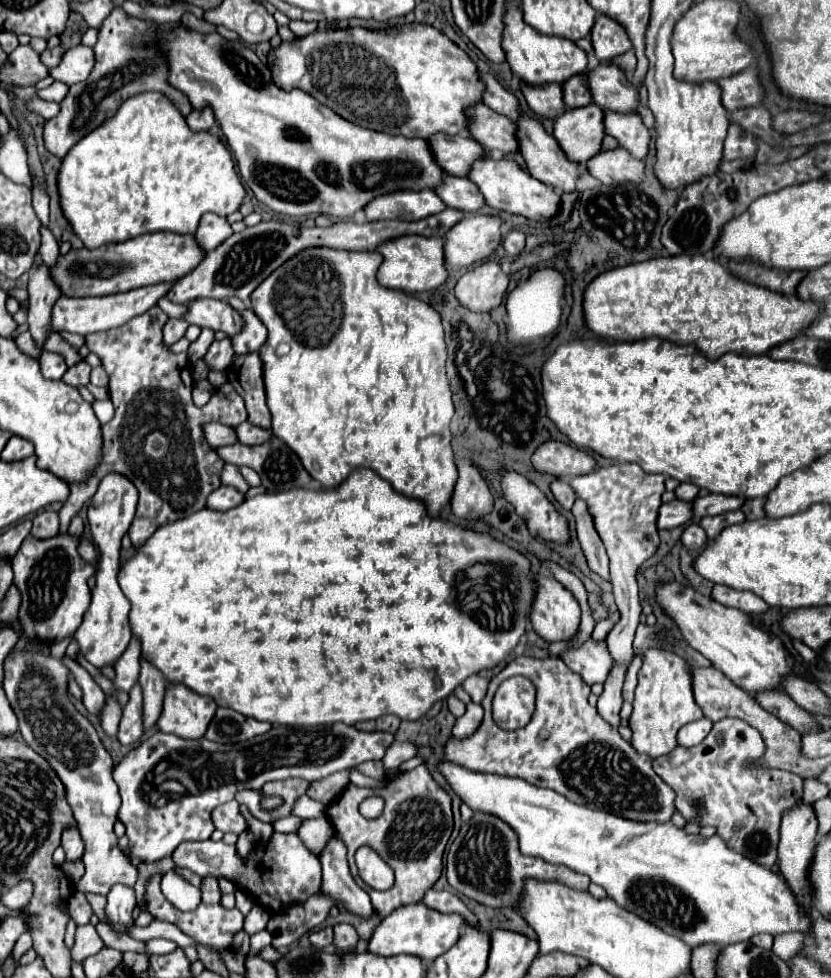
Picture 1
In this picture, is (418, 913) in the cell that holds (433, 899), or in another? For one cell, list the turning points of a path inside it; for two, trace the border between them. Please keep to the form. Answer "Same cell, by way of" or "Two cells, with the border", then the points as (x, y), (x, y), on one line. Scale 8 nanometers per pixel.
Two cells, with the border (423, 901), (425, 906), (437, 912), (462, 916), (465, 919), (466, 926)

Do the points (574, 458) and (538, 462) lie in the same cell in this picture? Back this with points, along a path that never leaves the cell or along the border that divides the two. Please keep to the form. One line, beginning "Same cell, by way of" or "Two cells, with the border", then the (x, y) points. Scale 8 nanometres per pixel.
Same cell, by way of (575, 464)

